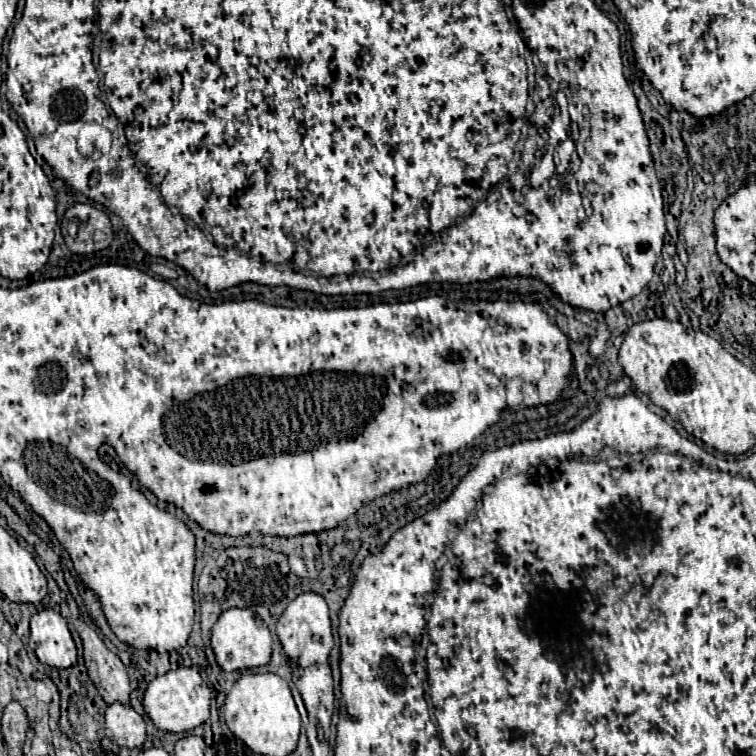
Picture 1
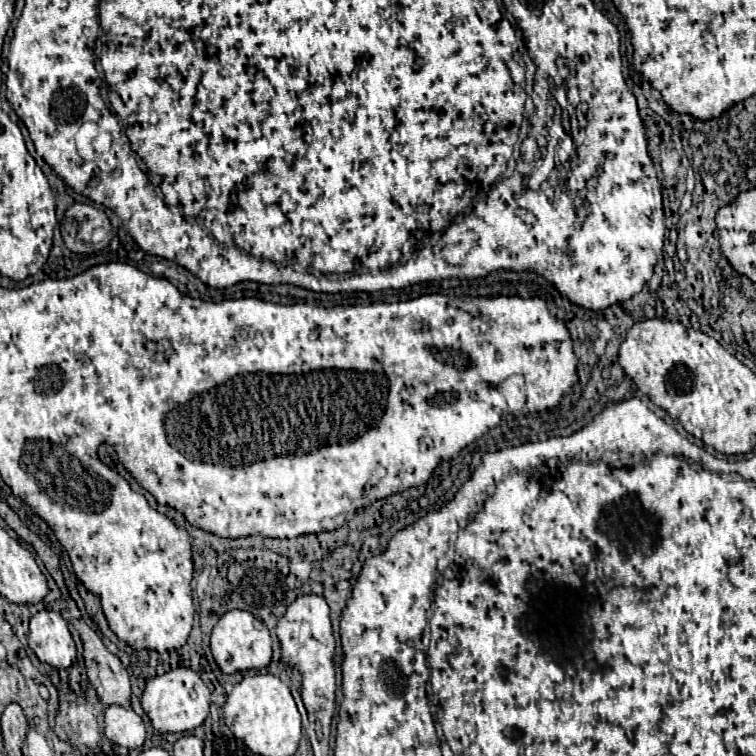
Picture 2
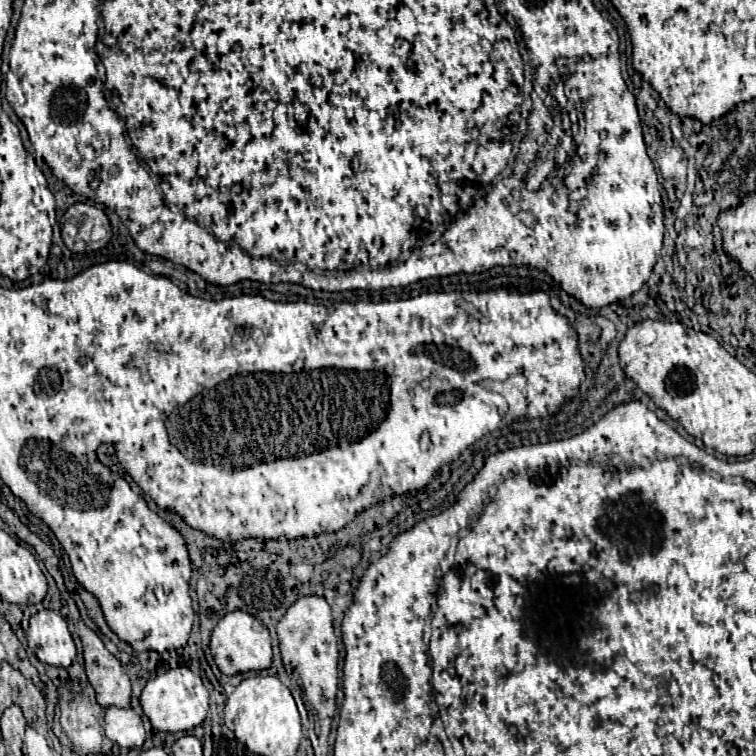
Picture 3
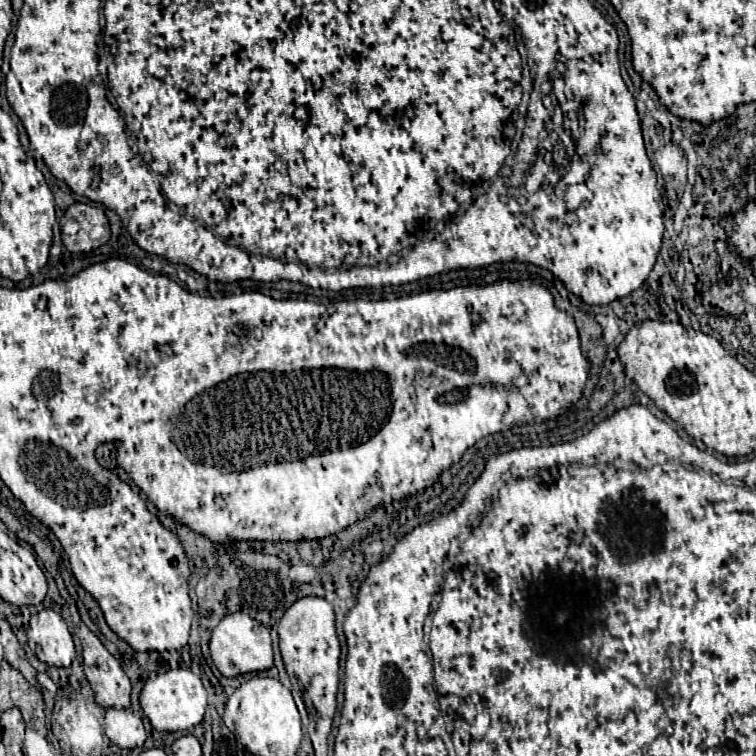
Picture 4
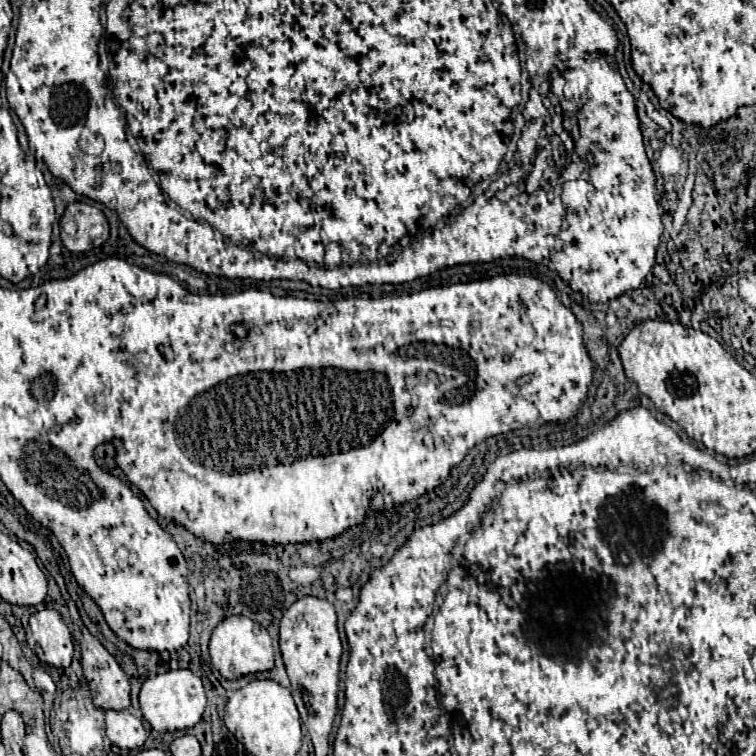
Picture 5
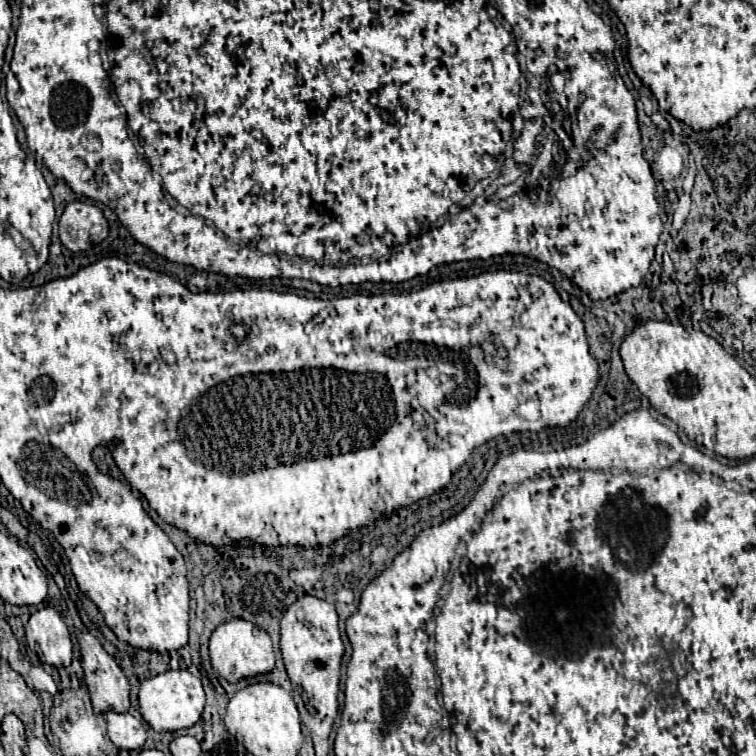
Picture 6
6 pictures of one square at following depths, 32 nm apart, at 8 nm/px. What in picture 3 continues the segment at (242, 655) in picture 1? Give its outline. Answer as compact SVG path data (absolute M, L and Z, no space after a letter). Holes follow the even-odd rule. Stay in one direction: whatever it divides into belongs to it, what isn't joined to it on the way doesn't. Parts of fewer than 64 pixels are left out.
M240 610L226 614L216 624L216 628L212 630L212 638L210 638L210 652L212 652L216 666L226 676L234 676L238 672L250 672L250 670L258 672L258 670L272 666L272 644L270 644L268 628L264 628L264 624L256 620L254 616L240 612Z

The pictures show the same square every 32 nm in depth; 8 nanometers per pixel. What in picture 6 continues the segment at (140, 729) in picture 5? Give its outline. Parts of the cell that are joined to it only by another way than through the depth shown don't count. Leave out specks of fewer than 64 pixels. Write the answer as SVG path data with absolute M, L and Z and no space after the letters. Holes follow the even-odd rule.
M106 712L106 722L108 722L108 736L118 748L134 750L142 748L146 742L146 730L140 720L134 716L118 714L118 712Z

